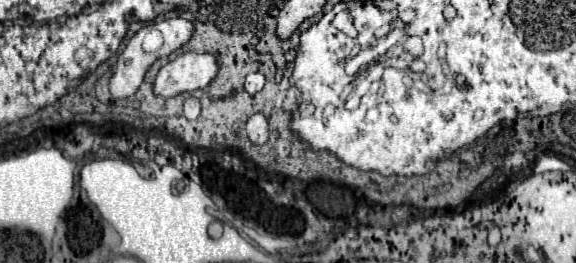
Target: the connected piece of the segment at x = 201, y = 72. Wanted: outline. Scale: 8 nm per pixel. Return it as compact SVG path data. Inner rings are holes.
M180 54L164 64L154 80L154 94L172 98L184 92L206 88L218 74L218 60L212 54Z

